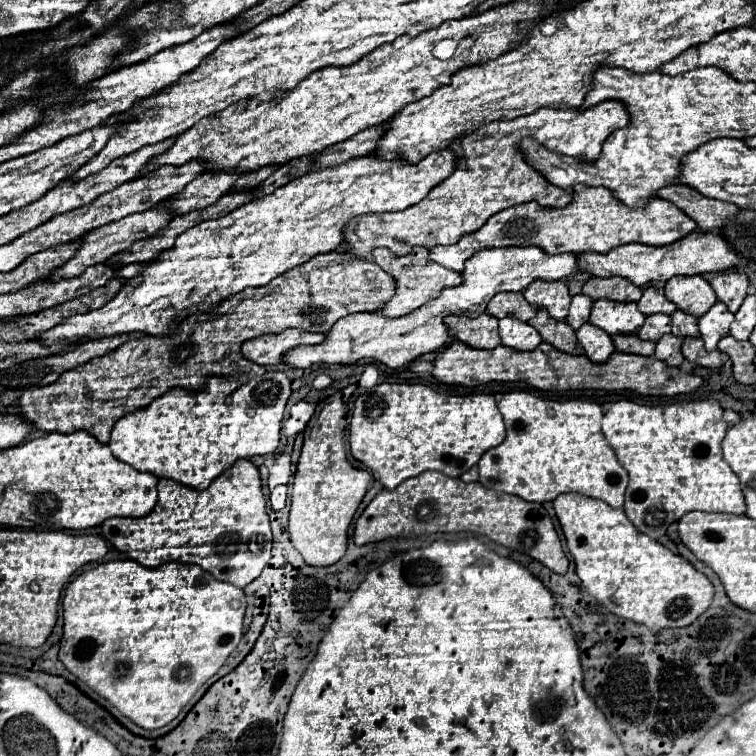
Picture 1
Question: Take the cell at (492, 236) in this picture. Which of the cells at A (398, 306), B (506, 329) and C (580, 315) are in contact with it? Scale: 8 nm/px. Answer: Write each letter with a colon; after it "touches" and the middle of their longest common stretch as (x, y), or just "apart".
A: touches (441, 264)
B: apart
C: apart

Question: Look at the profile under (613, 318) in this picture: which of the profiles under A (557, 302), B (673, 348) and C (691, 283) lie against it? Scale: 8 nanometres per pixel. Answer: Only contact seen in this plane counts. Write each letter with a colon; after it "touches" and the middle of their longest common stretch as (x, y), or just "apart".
A: apart
B: apart
C: apart

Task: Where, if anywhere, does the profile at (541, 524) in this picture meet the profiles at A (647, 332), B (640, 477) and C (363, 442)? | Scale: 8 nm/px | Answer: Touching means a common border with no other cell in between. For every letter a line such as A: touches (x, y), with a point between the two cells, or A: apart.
A: apart
B: apart
C: touches (419, 474)

